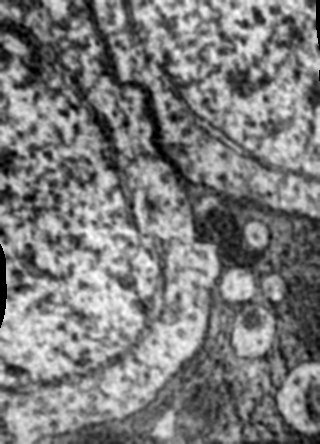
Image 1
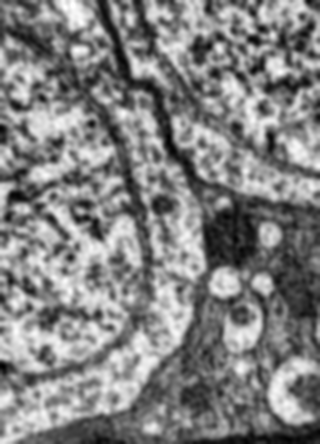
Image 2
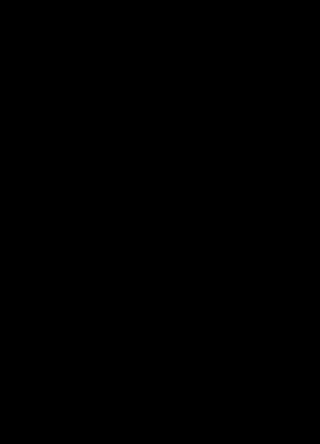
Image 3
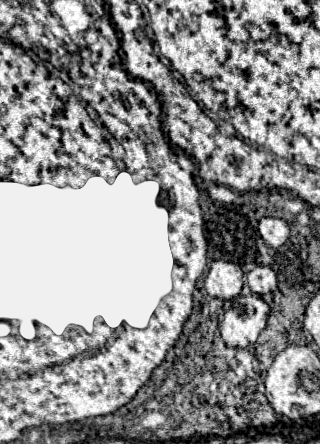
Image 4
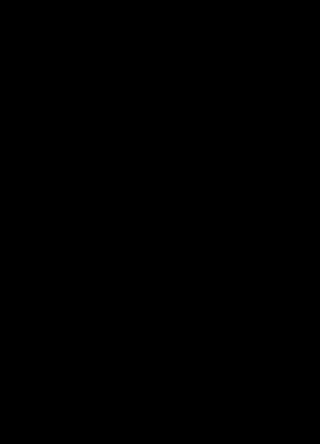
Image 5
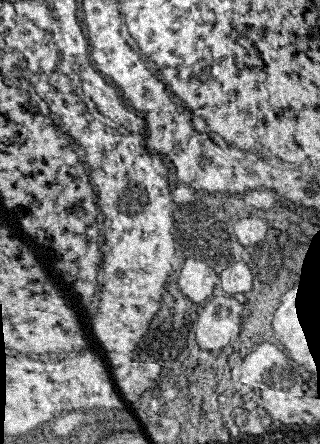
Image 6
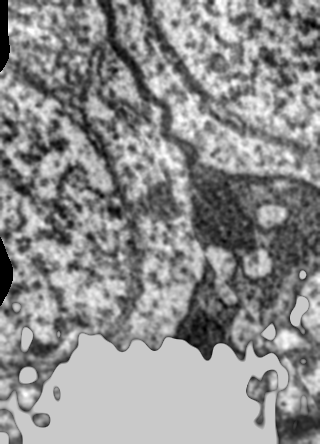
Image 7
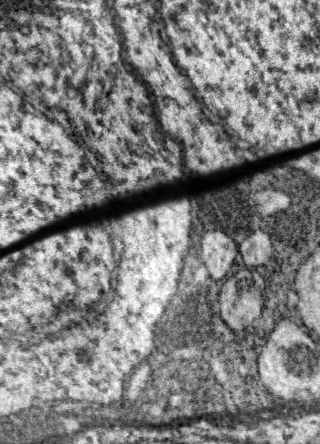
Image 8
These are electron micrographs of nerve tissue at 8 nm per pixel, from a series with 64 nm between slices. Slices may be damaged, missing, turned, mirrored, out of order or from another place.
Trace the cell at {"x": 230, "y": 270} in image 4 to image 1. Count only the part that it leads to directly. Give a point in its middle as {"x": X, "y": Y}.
{"x": 237, "y": 286}

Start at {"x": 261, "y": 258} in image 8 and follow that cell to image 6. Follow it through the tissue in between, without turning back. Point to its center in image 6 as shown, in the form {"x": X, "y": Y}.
{"x": 235, "y": 279}

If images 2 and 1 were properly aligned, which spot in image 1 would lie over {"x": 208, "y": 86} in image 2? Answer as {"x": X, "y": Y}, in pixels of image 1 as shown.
{"x": 197, "y": 84}

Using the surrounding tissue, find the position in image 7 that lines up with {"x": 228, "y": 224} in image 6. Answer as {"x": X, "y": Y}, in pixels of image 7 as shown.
{"x": 249, "y": 211}

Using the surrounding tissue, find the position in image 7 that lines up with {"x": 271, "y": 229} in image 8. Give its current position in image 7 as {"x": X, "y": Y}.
{"x": 273, "y": 242}

